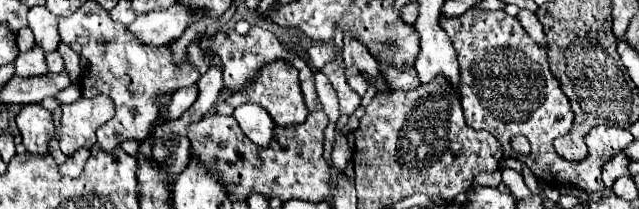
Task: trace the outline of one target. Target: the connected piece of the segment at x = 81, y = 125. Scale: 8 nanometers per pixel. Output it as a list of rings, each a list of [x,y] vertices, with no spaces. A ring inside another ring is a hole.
[[[80,98],[74,104],[62,106],[60,150],[72,156],[80,148],[92,148],[96,144],[96,130],[112,116],[114,106],[106,98]]]

